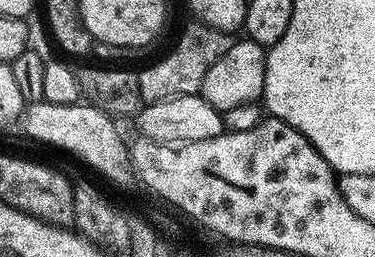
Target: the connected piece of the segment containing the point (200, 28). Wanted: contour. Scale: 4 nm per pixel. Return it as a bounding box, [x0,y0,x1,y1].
[136,20,231,103]

